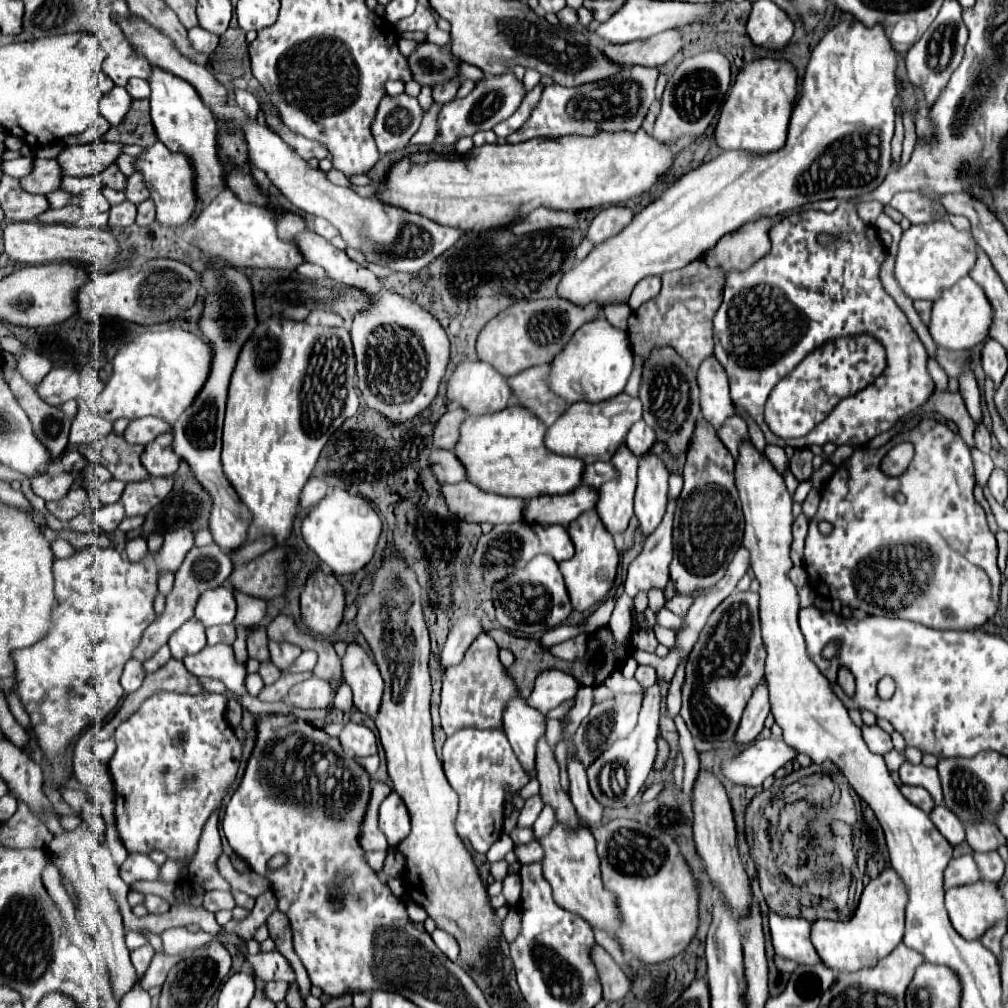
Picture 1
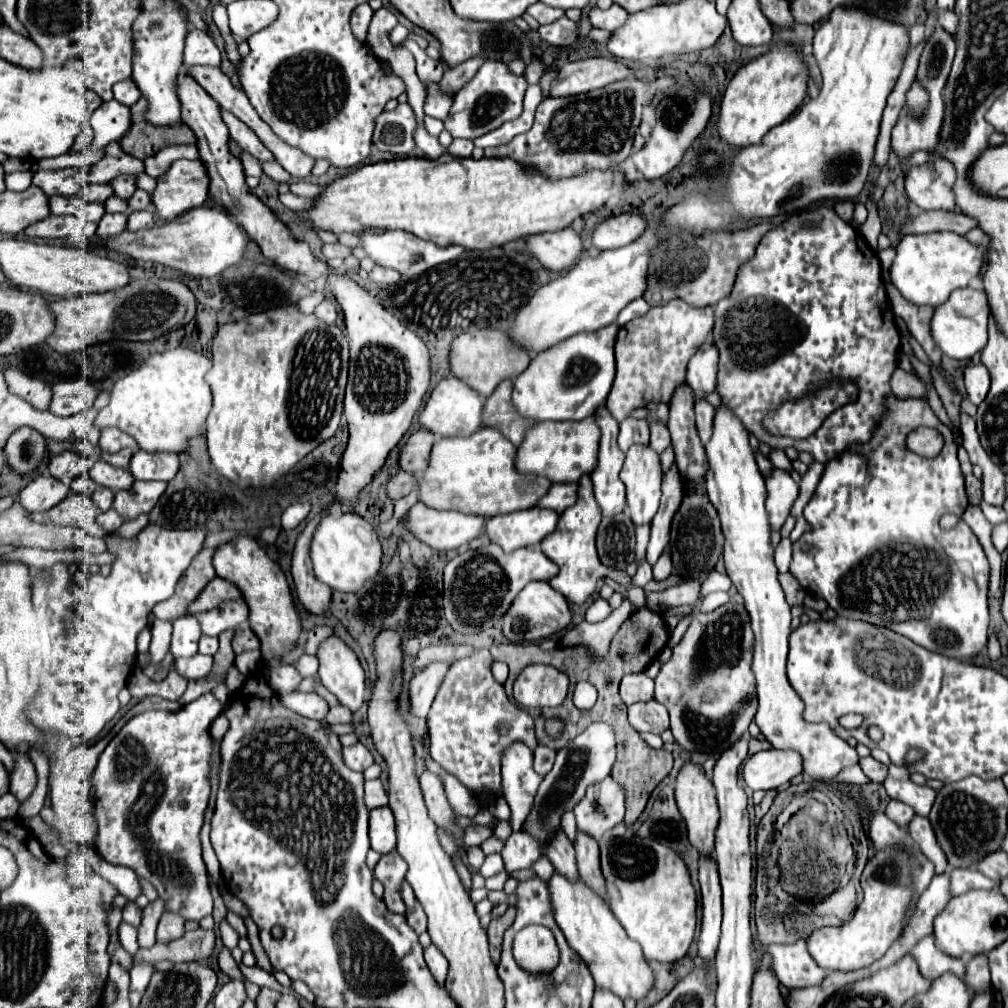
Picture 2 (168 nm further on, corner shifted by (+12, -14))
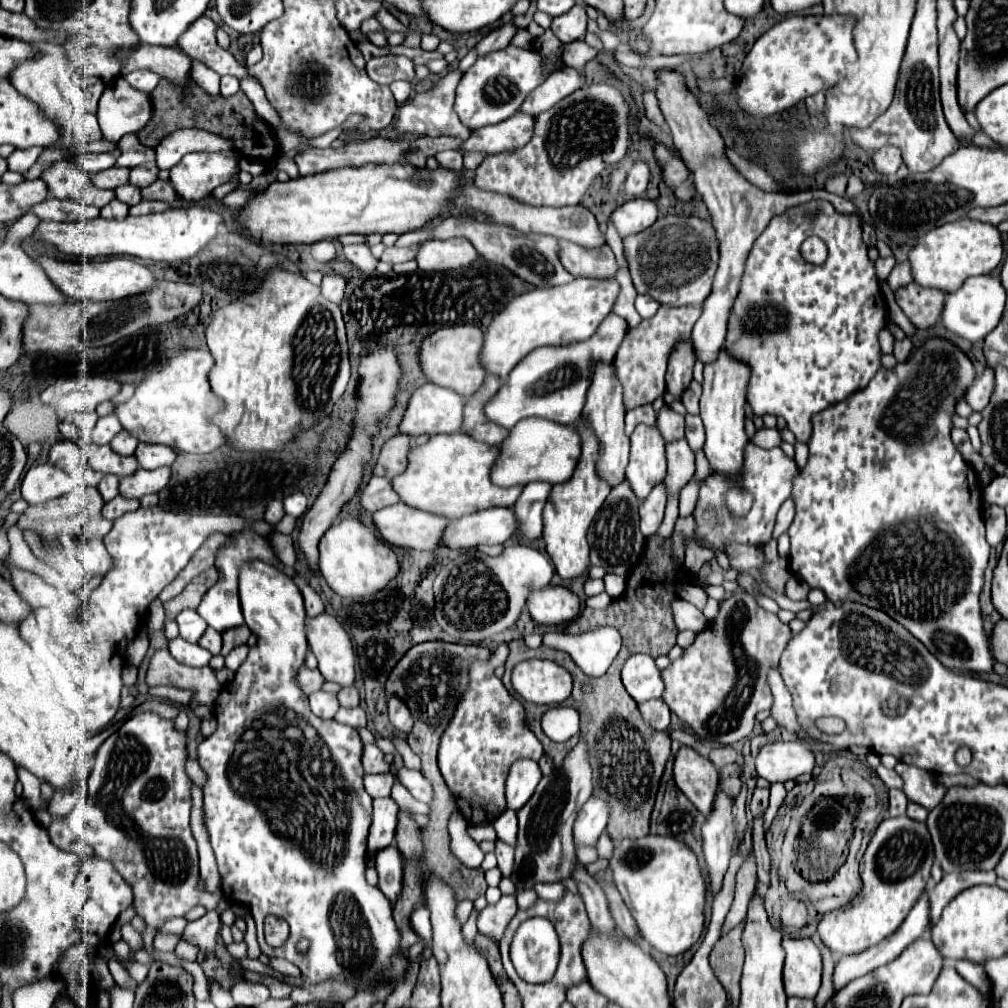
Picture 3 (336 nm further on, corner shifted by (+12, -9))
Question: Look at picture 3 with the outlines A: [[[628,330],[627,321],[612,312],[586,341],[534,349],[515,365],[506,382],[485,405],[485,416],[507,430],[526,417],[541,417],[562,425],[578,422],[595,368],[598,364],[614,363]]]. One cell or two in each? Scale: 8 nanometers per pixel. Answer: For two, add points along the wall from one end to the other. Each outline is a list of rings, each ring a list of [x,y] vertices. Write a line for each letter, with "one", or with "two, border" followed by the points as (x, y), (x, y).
A: one

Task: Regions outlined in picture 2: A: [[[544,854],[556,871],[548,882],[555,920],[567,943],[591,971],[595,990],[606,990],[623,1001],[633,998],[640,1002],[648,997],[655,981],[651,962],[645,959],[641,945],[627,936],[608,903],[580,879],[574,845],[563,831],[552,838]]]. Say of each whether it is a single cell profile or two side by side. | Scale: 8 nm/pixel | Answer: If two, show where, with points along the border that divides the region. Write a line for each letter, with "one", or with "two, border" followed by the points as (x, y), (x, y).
A: two, border (556, 870), (566, 879), (579, 880)

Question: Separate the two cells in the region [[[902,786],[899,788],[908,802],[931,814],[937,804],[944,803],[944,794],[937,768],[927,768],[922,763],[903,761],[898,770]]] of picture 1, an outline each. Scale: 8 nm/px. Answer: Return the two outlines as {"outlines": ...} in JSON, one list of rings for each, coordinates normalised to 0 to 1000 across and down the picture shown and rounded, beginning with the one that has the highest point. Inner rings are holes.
{"outlines":[[[[896,755],[891,766],[895,778],[916,781],[924,788],[929,798],[937,797],[937,788],[930,762],[920,762],[915,757],[906,758]]],[[[895,778],[892,785],[894,785],[894,788],[896,788],[896,791],[898,791],[901,796],[908,798],[910,802],[914,802],[920,809],[924,808],[924,805],[926,805],[930,799],[926,791],[924,791],[924,788],[916,781]]]]}

